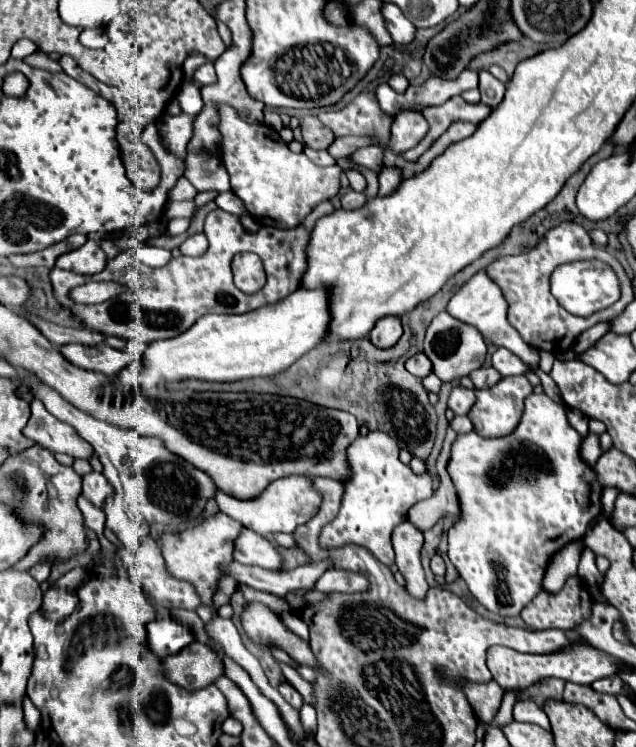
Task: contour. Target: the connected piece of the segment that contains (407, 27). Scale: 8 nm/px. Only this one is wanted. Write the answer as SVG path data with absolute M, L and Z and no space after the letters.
M386 3L384 9L382 9L382 15L386 19L388 31L390 31L396 45L408 45L408 43L414 41L416 27L402 15L402 11L396 5Z

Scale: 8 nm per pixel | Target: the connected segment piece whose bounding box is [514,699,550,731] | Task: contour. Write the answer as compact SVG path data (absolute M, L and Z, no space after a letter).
M522 699L522 701L518 701L514 705L514 719L516 721L526 721L526 723L536 723L536 725L540 725L540 727L550 731L550 723L548 723L546 713L532 699Z

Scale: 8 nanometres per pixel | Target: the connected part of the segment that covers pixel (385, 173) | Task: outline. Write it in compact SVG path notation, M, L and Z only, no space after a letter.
M382 169L380 171L380 189L378 189L378 197L386 197L390 195L398 185L400 185L400 171L398 169Z

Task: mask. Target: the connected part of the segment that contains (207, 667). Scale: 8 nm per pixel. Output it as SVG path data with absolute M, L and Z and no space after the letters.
M200 641L164 659L166 677L186 689L202 689L224 675L222 655Z

